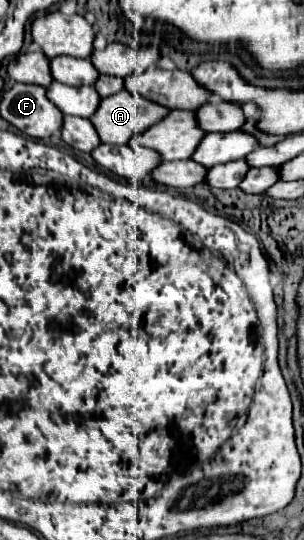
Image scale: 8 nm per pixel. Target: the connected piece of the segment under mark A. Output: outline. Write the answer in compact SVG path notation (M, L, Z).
M122 89L120 93L116 95L110 95L106 99L100 101L100 109L96 111L96 115L90 117L90 121L94 123L102 143L112 143L112 145L126 145L132 135L136 133L142 133L146 129L150 129L152 125L156 125L160 119L164 119L170 111L162 105L156 105L144 97L138 97L138 95L132 95L128 93L128 89Z

